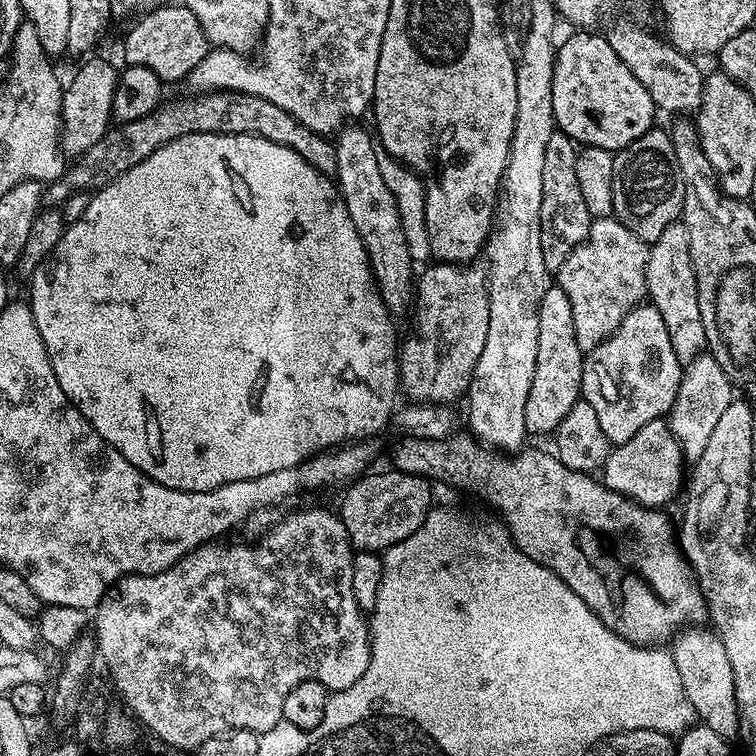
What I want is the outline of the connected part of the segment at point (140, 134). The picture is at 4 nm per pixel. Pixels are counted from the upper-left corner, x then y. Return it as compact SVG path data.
M223 90L208 91L203 94L189 95L189 100L172 100L161 103L150 114L138 117L137 120L126 120L109 127L108 132L86 154L82 154L71 163L64 175L53 180L43 189L42 200L48 206L62 206L70 199L73 192L91 192L110 186L126 170L138 166L154 150L166 146L166 142L174 142L174 138L182 138L195 132L247 132L278 142L302 154L319 172L326 176L336 174L336 145L331 139L319 136L314 130L302 126L282 106L274 106L274 102L266 102L266 98L258 98L245 92L225 92Z

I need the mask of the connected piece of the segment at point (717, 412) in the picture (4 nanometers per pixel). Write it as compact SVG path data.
M701 354L683 369L680 377L680 389L674 398L674 406L668 411L666 423L680 443L683 459L695 462L706 450L706 442L710 442L710 434L714 431L718 418L722 418L726 406L730 406L734 399L733 381L724 373L723 366L715 355Z

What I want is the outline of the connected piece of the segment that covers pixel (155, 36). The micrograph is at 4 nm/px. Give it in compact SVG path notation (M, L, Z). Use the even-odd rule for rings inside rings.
M177 6L156 8L152 12L145 12L140 20L128 32L124 40L124 56L128 64L146 66L146 70L154 70L162 82L168 80L187 81L190 73L196 69L198 62L206 58L210 45L198 18L190 9Z

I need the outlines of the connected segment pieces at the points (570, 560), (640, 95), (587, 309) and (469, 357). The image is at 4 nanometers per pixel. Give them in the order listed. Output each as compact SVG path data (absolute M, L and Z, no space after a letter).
M404 438L404 441L401 442L400 445L397 446L396 452L400 456L404 456L404 464L402 464L403 471L409 472L412 476L422 476L427 478L429 481L437 482L436 480L441 480L442 483L448 484L452 483L454 487L456 488L465 488L468 492L481 492L482 495L484 495L484 500L486 503L489 504L490 507L496 508L496 512L498 515L501 516L502 519L504 519L504 524L508 529L506 529L507 535L510 537L513 544L516 545L517 548L520 548L522 550L522 554L526 554L530 559L537 560L540 564L544 564L546 567L548 567L554 574L558 574L558 578L562 578L562 582L566 582L566 586L570 586L570 590L574 590L574 594L578 594L578 598L582 598L582 602L586 602L586 606L590 611L592 611L593 614L595 614L598 619L608 629L611 630L614 634L618 634L620 637L622 637L624 640L629 640L631 644L637 645L637 646L664 646L669 643L673 639L673 637L676 636L677 633L679 633L683 629L687 629L689 626L700 626L705 623L707 614L708 614L708 608L704 604L704 595L700 593L699 587L694 586L694 573L688 563L687 560L682 558L682 552L681 549L678 547L677 541L675 539L672 540L656 540L656 516L657 513L655 511L649 510L647 508L643 508L641 504L636 504L632 500L628 499L628 497L623 496L622 494L618 494L614 490L610 490L603 482L601 482L595 475L586 473L586 472L575 472L574 470L570 470L567 468L566 465L563 464L560 459L555 456L551 451L548 452L539 452L536 448L528 448L525 447L523 450L525 452L520 452L517 454L517 456L512 456L507 460L504 456L499 456L499 451L493 450L491 447L485 446L481 441L472 438L469 439L469 444L456 444L452 448L451 439L445 438L441 440L419 440L419 439L413 439L413 438Z
M576 30L565 44L556 49L552 101L559 131L565 132L577 145L604 148L613 154L630 146L654 127L658 109L652 96L630 74L626 62L614 54L607 35L596 30Z
M601 216L593 219L590 234L574 249L570 258L560 268L558 287L570 298L570 310L574 310L574 338L581 352L593 352L607 336L613 336L624 318L639 304L645 303L648 287L646 286L646 266L648 265L649 245L639 240L625 226L623 219Z
M443 262L433 263L433 268L428 268L424 273L419 273L418 283L414 288L414 304L416 308L416 333L409 338L408 341L403 341L402 347L398 352L398 384L404 392L409 396L409 401L415 402L417 405L435 404L435 405L451 405L451 400L456 400L467 393L472 375L474 374L474 366L478 362L478 358L482 354L482 346L486 346L486 330L490 330L490 306L488 302L488 277L483 267L479 268L479 263L473 262L463 266L458 264L445 264Z

